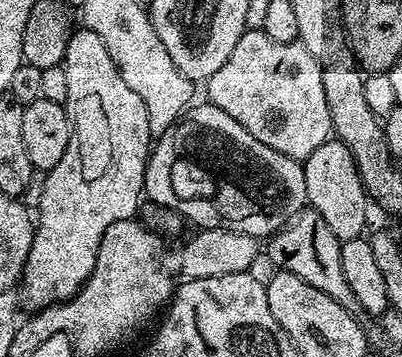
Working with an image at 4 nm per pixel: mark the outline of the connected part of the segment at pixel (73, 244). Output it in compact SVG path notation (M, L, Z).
M79 26L72 31L65 46L62 66L65 70L65 91L69 93L65 107L71 123L71 137L61 162L57 162L57 166L45 175L35 237L21 277L22 299L26 303L28 300L35 310L77 295L97 262L97 250L105 230L113 226L113 222L132 219L138 213L135 211L139 208L139 196L141 200L144 195L143 175L147 169L147 157L153 147L145 102L141 102L141 97L125 83L125 78L121 78L117 66L113 66L113 58L109 58L109 50L105 50L105 42L101 42L93 30Z

